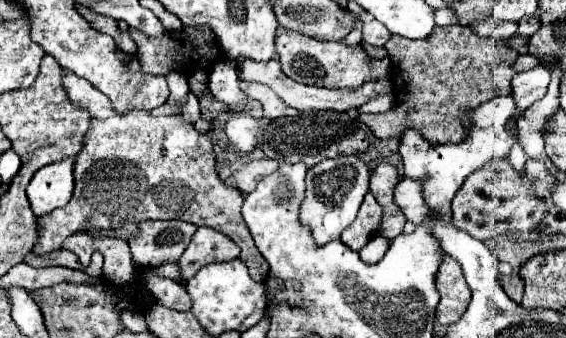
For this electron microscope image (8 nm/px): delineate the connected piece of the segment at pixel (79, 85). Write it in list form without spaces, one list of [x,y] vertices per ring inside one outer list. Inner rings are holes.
[[[65,71],[65,89],[75,105],[83,105],[93,117],[83,139],[83,151],[75,157],[75,191],[63,209],[51,211],[39,219],[37,255],[59,251],[63,241],[77,231],[115,231],[129,223],[139,225],[147,219],[179,219],[193,225],[207,225],[233,239],[247,265],[253,281],[265,281],[269,263],[261,257],[253,237],[243,221],[243,197],[239,189],[225,185],[215,171],[213,143],[207,135],[199,135],[191,123],[183,119],[181,105],[189,95],[187,77],[171,71],[167,75],[171,89],[169,101],[153,111],[117,113],[99,89],[75,73]]]

